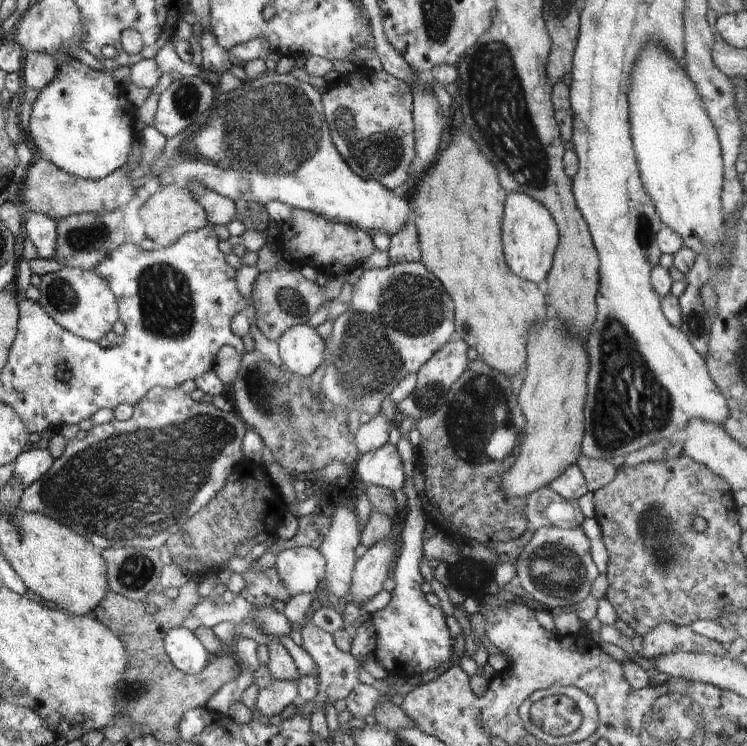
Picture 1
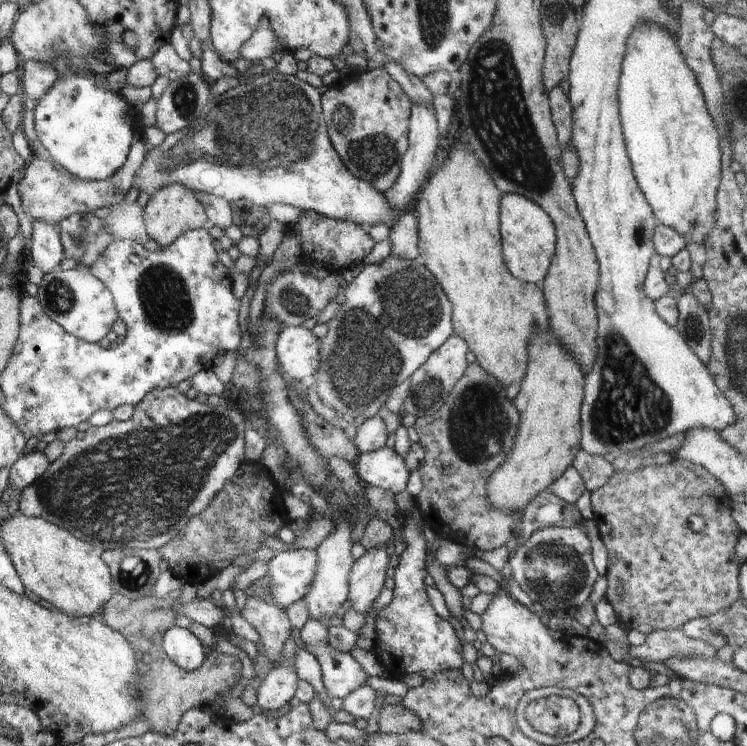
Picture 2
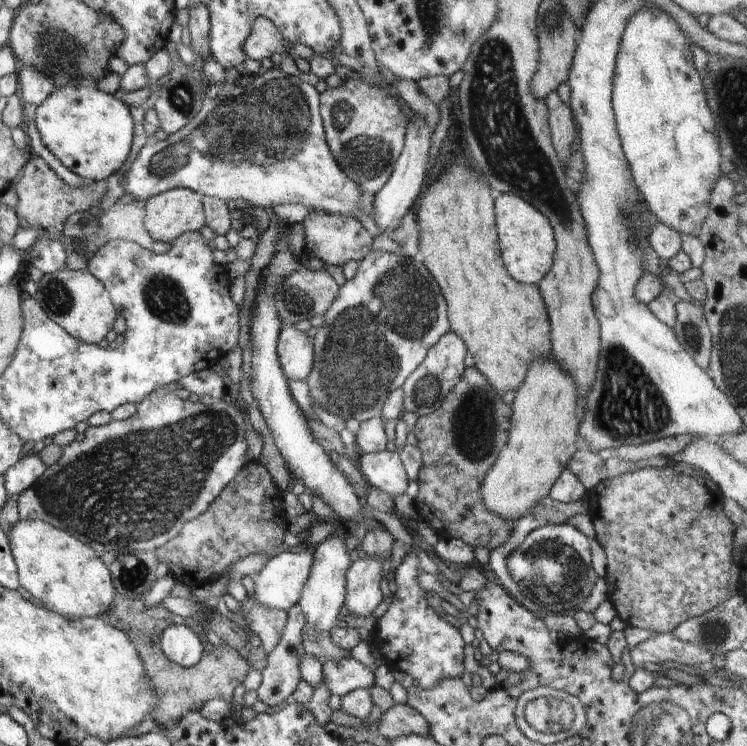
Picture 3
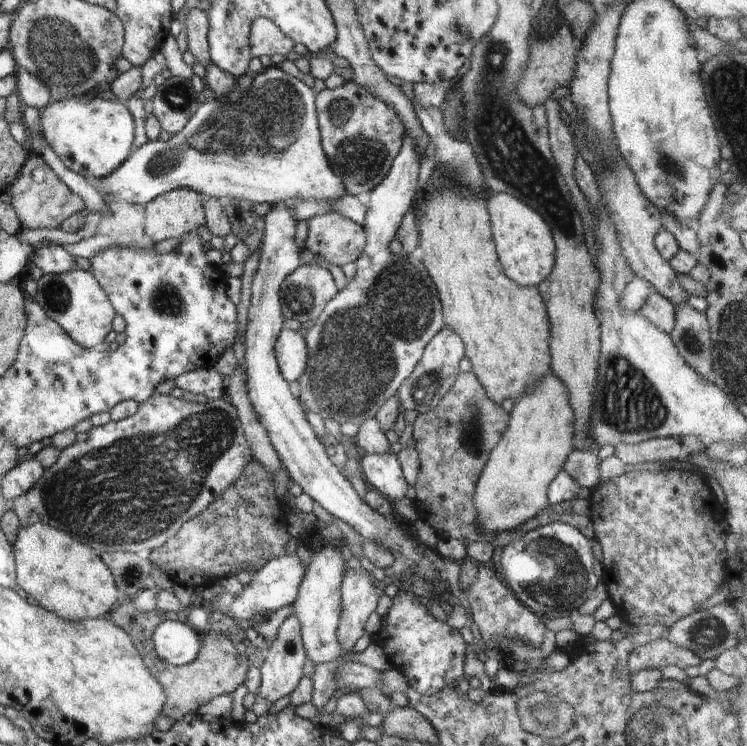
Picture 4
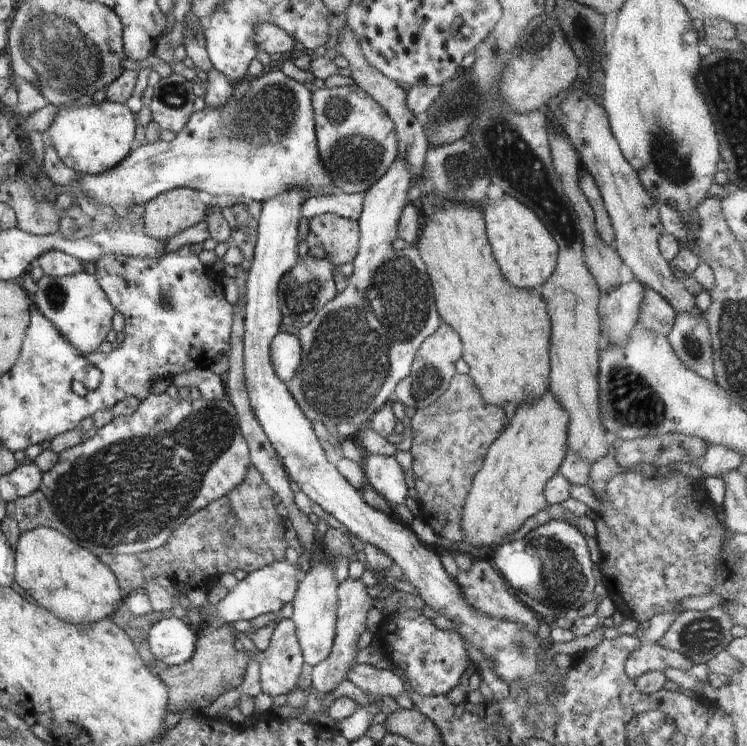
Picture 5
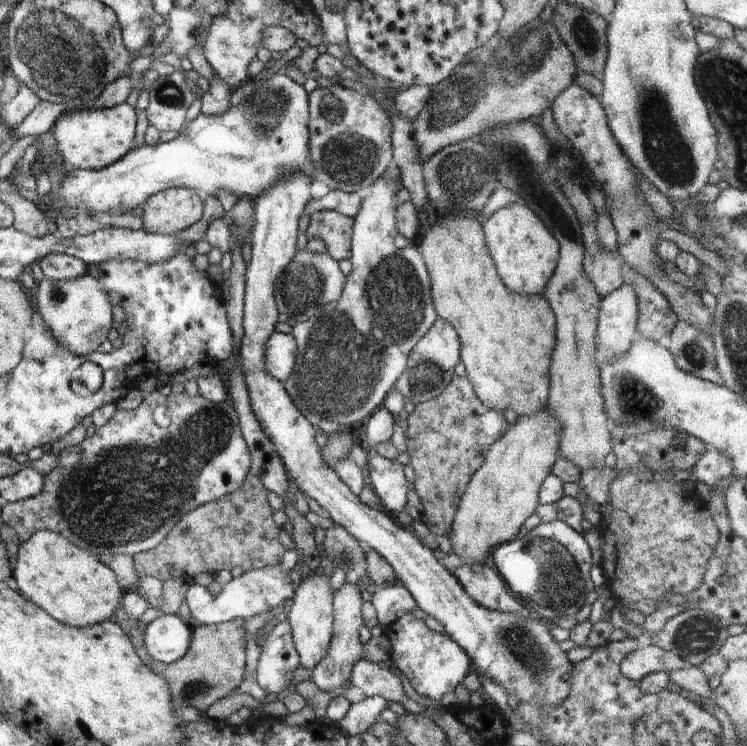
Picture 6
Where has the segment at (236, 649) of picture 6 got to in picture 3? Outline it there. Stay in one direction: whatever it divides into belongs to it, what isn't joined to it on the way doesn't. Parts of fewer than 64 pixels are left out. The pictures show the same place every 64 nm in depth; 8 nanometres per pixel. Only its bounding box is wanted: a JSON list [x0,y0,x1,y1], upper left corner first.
[105,594,251,728]

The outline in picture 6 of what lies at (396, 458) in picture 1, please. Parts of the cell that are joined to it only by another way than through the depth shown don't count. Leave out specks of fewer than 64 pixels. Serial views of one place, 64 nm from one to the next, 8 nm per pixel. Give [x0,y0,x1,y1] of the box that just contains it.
[367,453,411,516]

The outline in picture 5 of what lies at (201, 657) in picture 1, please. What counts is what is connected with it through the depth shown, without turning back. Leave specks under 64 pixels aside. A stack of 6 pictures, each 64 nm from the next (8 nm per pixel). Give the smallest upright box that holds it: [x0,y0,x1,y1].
[146,615,196,665]

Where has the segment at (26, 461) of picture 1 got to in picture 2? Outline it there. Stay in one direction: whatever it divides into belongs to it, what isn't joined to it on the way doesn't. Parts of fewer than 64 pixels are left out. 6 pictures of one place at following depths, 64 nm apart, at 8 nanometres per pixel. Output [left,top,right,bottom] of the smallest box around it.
[8,450,51,490]

